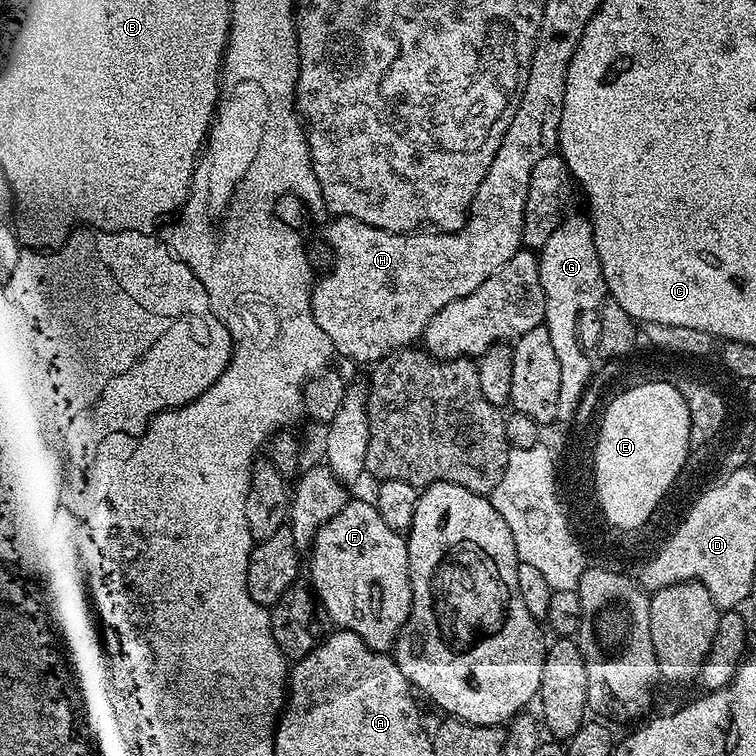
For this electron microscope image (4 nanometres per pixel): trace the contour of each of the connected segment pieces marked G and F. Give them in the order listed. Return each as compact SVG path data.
M567 213L563 222L550 234L550 242L539 249L540 281L544 291L544 322L543 327L550 330L550 342L554 342L554 354L558 354L558 368L562 370L562 386L558 394L557 417L562 421L571 421L591 383L594 375L592 363L598 360L598 334L600 333L600 307L606 299L602 262L598 262L598 250L594 244L592 221L585 213Z
M352 498L349 499L348 505L336 517L327 521L319 535L315 537L315 544L316 553L312 556L312 580L310 579L310 584L322 605L323 611L326 613L327 619L331 623L333 620L337 629L358 634L374 649L391 649L395 645L397 636L405 631L408 619L412 613L412 583L410 582L410 558L408 557L407 539L401 533L390 530L390 526L386 526L386 522L382 522L382 514L378 514L375 503L371 499L356 500L356 498Z

